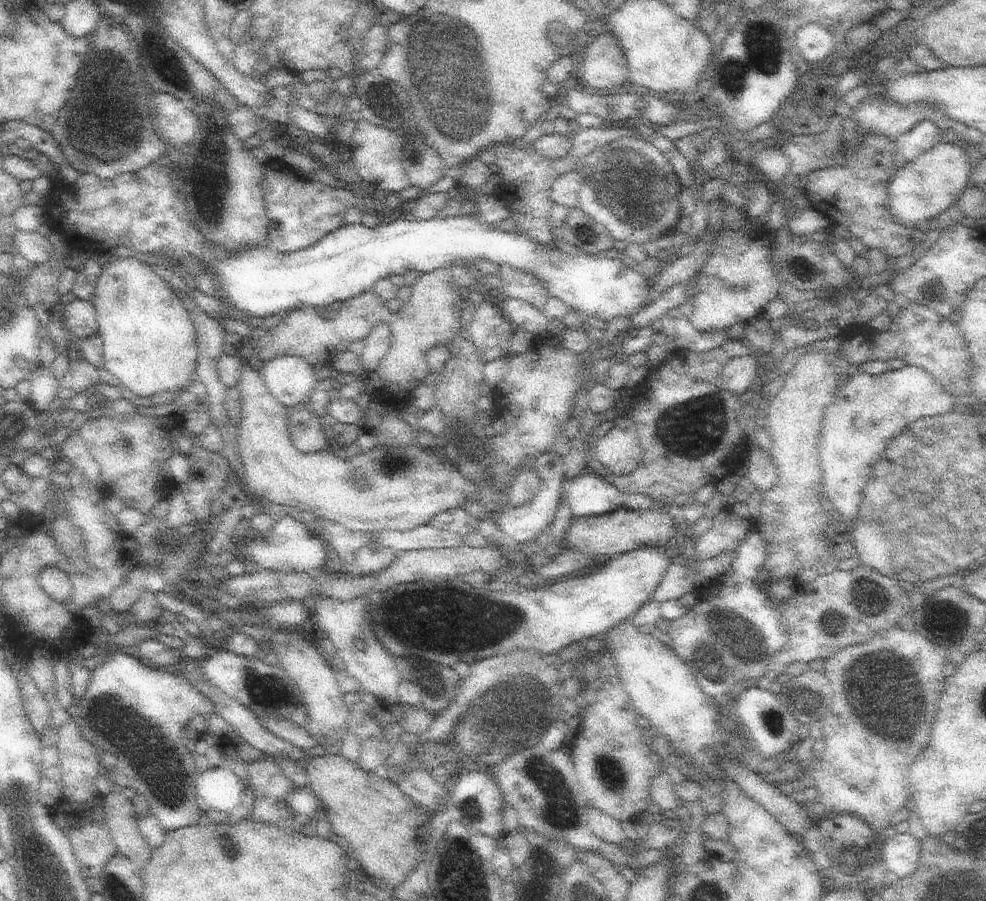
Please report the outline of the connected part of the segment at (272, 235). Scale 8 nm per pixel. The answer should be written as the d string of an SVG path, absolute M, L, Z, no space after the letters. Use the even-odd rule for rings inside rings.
M267 160L263 170L263 198L269 216L269 244L281 252L301 252L313 248L327 234L337 232L343 226L343 216L355 206L351 192L341 188L323 186L317 180L293 174L285 160Z

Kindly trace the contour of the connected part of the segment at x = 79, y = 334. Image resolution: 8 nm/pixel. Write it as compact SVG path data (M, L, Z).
M73 300L71 304L67 304L63 310L63 320L67 324L67 332L79 342L97 334L97 318L89 302Z

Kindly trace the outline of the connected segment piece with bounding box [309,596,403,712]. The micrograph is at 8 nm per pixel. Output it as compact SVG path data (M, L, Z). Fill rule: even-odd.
M323 596L323 598L309 598L309 602L315 604L315 606L311 606L311 622L317 624L315 630L321 630L321 632L327 634L329 646L335 648L333 654L345 666L345 676L353 678L361 686L361 692L373 694L379 700L381 706L389 708L391 704L395 704L395 708L401 712L403 706L399 704L399 698L397 698L397 688L399 688L401 676L395 670L393 658L377 642L373 630L369 630L369 632L365 630L367 628L367 622L365 622L367 600L361 598L361 596L357 596L357 598L349 600L349 602L341 602L341 600ZM357 638L363 642L363 650L355 648L355 640Z

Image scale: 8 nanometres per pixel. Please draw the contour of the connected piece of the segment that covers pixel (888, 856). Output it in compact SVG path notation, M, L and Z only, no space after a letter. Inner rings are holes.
M895 834L883 840L881 846L881 862L887 872L895 874L897 880L909 878L921 860L921 840L911 834Z

